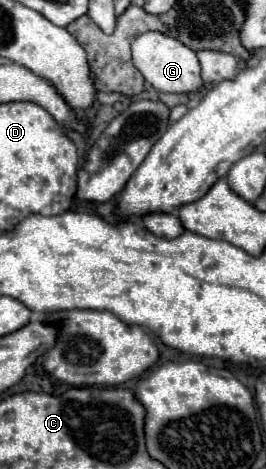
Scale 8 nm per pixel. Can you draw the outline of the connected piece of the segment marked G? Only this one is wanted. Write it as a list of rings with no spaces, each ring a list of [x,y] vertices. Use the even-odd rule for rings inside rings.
[[[146,32],[140,34],[132,42],[132,62],[144,76],[148,84],[152,84],[158,92],[176,92],[176,94],[192,94],[198,92],[204,82],[200,76],[200,62],[196,58],[196,52],[186,48],[176,38],[164,36],[160,32]]]

